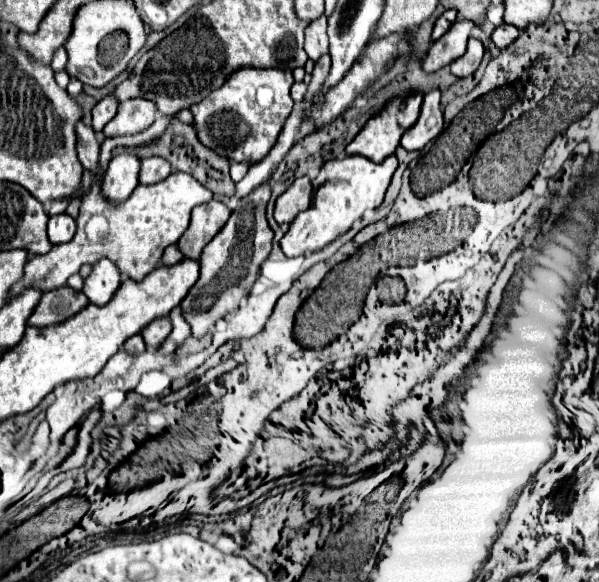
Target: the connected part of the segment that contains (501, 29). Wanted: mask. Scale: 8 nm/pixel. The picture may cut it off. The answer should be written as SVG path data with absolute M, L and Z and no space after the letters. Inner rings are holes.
M502 24L502 26L498 26L498 28L492 32L490 42L492 42L496 48L502 50L502 48L506 48L512 40L516 40L518 34L520 34L518 28L514 28L514 26L510 26L510 24Z

